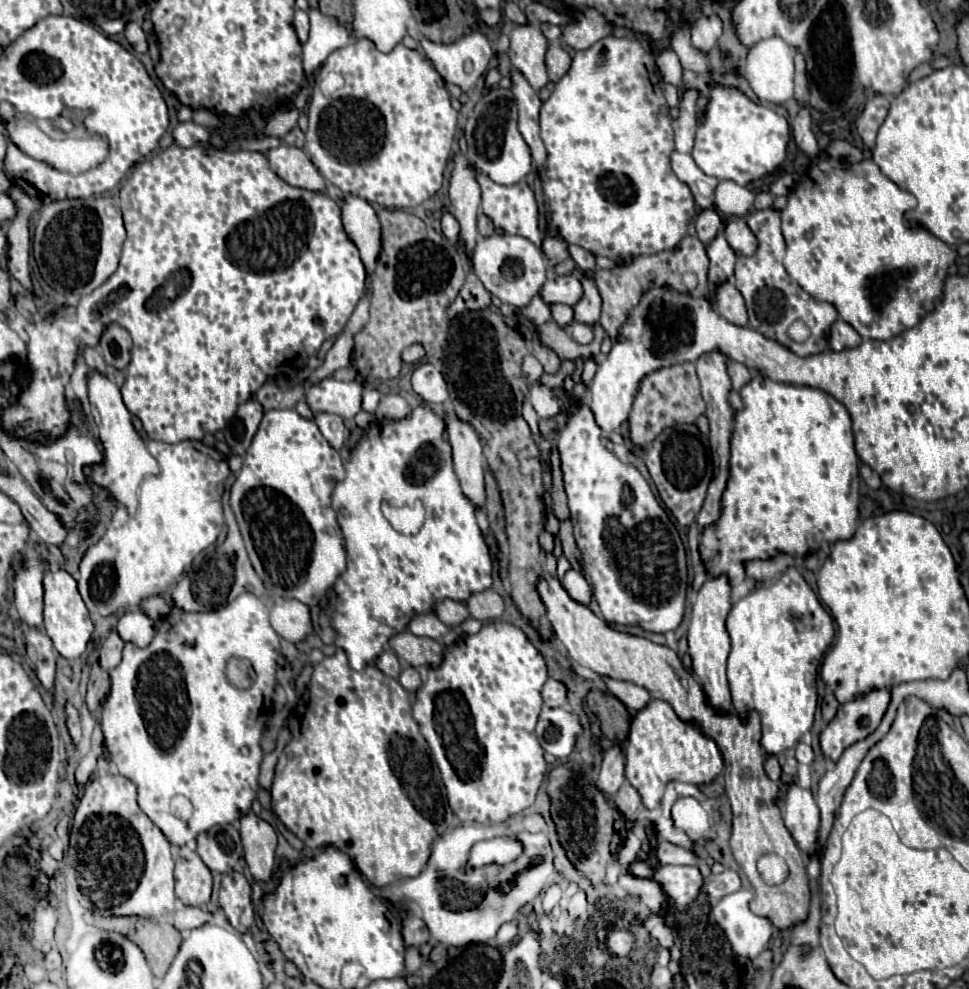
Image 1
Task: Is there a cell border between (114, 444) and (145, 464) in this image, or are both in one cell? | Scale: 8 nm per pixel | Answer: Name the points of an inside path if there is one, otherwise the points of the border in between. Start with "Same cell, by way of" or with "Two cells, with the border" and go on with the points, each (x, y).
Same cell, by way of (133, 446)

